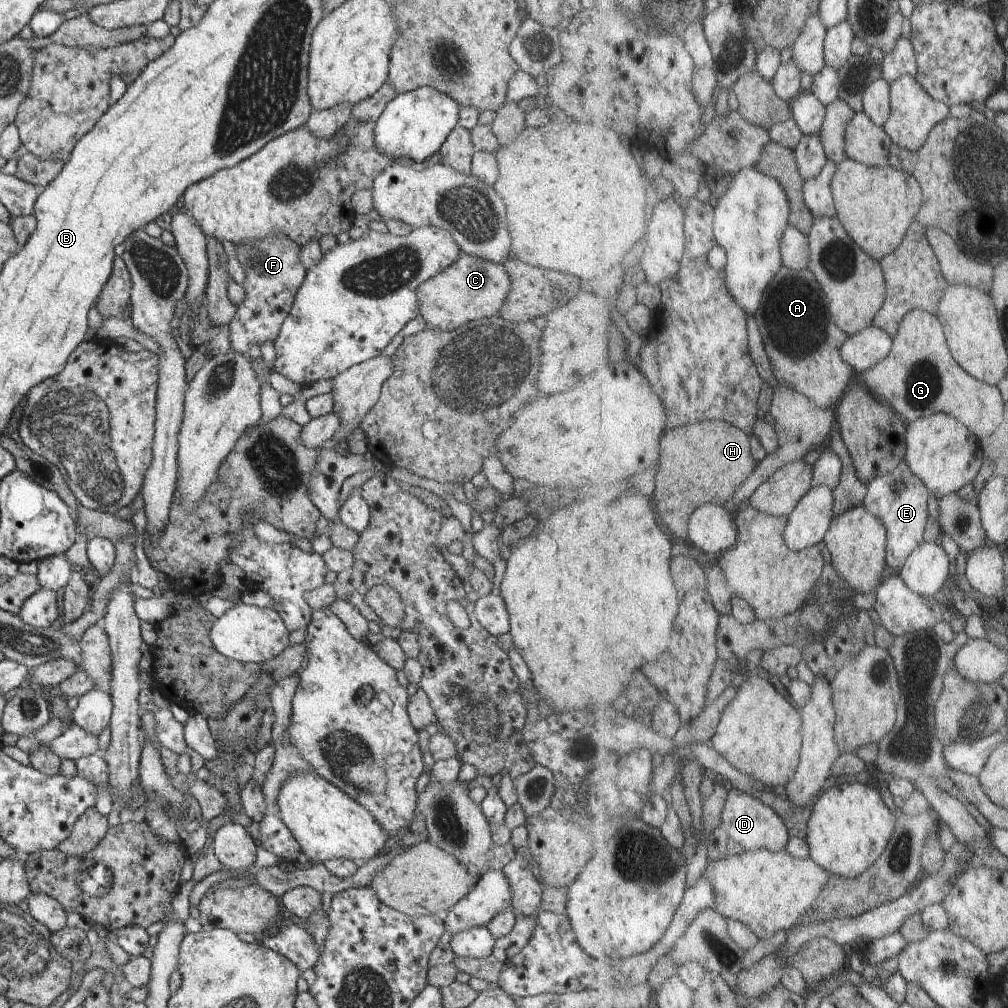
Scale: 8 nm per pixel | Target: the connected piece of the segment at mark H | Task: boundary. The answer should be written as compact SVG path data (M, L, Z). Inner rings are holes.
M718 420L668 430L662 442L666 454L658 474L658 500L654 497L654 501L663 522L677 536L690 541L691 518L698 508L708 503L727 506L756 472L760 461L753 452L753 438L754 433L748 434L734 424Z

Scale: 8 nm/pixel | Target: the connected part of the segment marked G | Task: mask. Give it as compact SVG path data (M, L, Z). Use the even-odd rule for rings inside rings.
M913 310L895 337L893 353L878 366L863 372L863 376L868 388L892 404L909 423L945 412L966 423L979 437L988 438L1006 420L1007 400L1000 385L984 382L958 362L945 323L929 310Z

